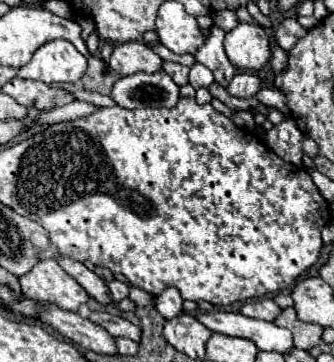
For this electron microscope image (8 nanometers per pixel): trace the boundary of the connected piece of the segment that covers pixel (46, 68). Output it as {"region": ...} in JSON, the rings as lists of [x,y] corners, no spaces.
{"region":[[[56,39],[44,43],[34,53],[30,63],[18,69],[18,77],[42,83],[52,81],[78,83],[86,73],[86,67],[88,67],[86,57],[70,41]]]}

